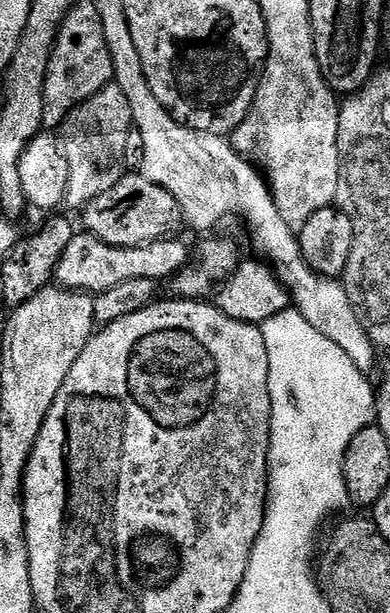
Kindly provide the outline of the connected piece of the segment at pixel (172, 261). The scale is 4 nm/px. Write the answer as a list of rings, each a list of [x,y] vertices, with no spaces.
[[[76,233],[75,238],[69,240],[69,248],[65,248],[65,256],[61,256],[57,264],[54,281],[64,290],[81,290],[94,296],[109,288],[117,288],[117,284],[125,284],[125,280],[170,280],[189,262],[189,246],[187,250],[185,243],[175,240],[168,236],[160,242],[150,242],[137,248],[117,248],[92,234]]]

